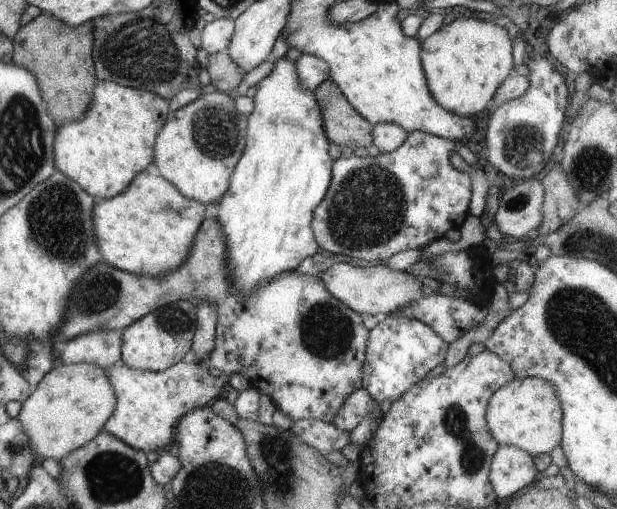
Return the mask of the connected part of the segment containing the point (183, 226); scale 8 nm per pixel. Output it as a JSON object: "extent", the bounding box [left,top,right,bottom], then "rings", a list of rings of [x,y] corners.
{"extent":[93,169,204,277],"rings":[[[143,169],[122,193],[93,205],[94,241],[103,262],[117,270],[148,277],[164,275],[188,257],[204,210],[203,203],[185,198],[159,173]]]}

